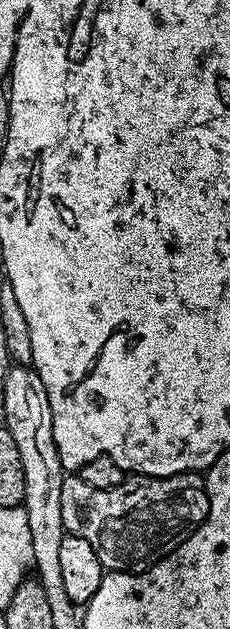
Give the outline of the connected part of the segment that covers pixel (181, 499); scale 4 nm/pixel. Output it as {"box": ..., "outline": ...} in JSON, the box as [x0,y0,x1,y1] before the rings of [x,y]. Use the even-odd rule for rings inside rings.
{"box":[63,472,209,573],"outline":[[[200,472],[180,473],[170,477],[126,476],[125,482],[110,489],[91,487],[79,475],[67,475],[63,479],[63,523],[66,533],[79,535],[95,547],[102,570],[115,573],[143,573],[163,560],[175,547],[184,543],[205,521],[209,514],[209,496],[205,490],[205,478]]]}

